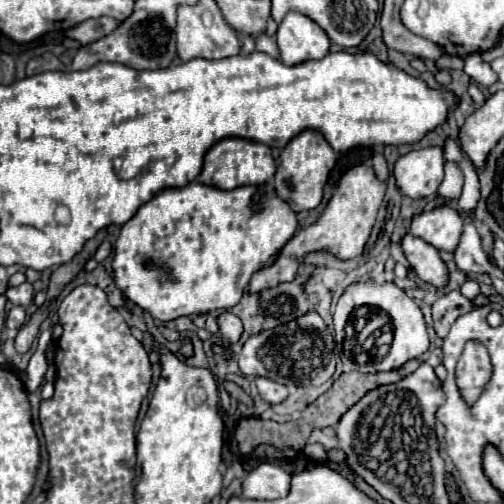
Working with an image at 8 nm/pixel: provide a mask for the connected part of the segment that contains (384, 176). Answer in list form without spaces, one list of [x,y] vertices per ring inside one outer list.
[[[374,153],[369,162],[378,178],[387,181],[390,173],[384,156],[380,153]]]

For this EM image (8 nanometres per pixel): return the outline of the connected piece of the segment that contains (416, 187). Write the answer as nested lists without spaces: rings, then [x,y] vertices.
[[[426,147],[402,155],[394,165],[394,177],[402,193],[412,199],[436,193],[444,177],[444,149]]]

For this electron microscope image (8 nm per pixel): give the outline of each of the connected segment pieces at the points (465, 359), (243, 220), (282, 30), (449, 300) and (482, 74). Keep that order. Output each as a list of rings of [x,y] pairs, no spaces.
[[[474,341],[468,343],[456,365],[456,383],[462,391],[462,399],[466,399],[466,403],[476,403],[478,395],[486,389],[490,375],[492,367],[486,347]]]
[[[196,181],[180,189],[164,189],[156,199],[144,203],[122,227],[114,245],[116,285],[132,303],[160,321],[200,315],[214,309],[230,309],[240,301],[252,273],[270,265],[296,229],[296,213],[290,211],[290,205],[284,199],[278,199],[272,181],[236,187],[232,191],[222,191]]]
[[[290,11],[276,33],[280,57],[286,65],[322,59],[330,49],[330,39],[310,17]]]
[[[450,291],[450,293],[442,295],[442,297],[432,305],[433,328],[437,336],[444,339],[449,333],[449,329],[447,329],[447,331],[440,331],[442,327],[451,327],[450,324],[445,324],[440,321],[440,319],[446,319],[446,313],[458,313],[458,311],[462,311],[462,313],[458,313],[458,315],[464,315],[464,313],[468,313],[468,311],[472,311],[472,309],[474,309],[474,301],[466,299],[460,291]]]
[[[474,53],[474,55],[468,55],[468,57],[466,57],[464,73],[466,73],[472,81],[482,83],[482,85],[492,85],[492,83],[496,83],[496,79],[498,79],[498,75],[494,75],[494,71],[490,69],[490,65],[482,61],[480,53]]]

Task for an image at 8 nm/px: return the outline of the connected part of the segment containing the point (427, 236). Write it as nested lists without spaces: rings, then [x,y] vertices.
[[[444,203],[428,213],[414,215],[410,233],[422,237],[426,243],[430,243],[436,249],[454,251],[462,235],[462,223],[464,221],[460,213],[448,203]]]

